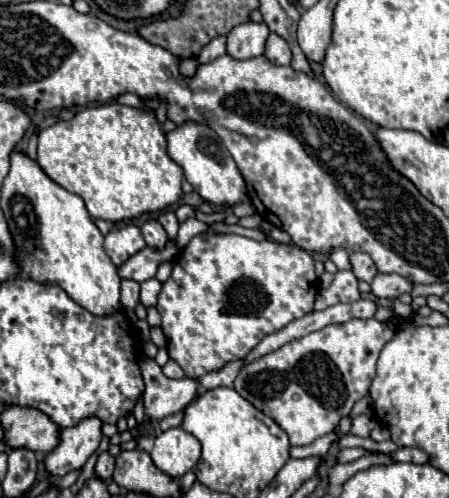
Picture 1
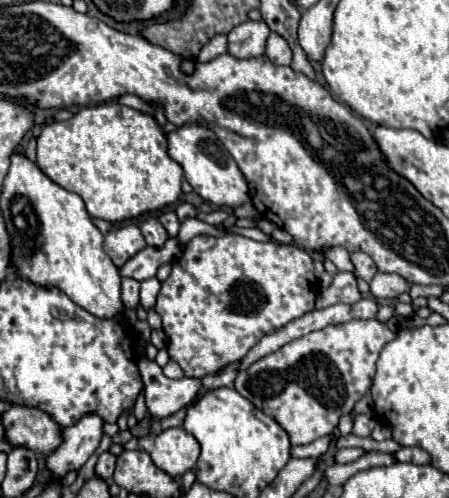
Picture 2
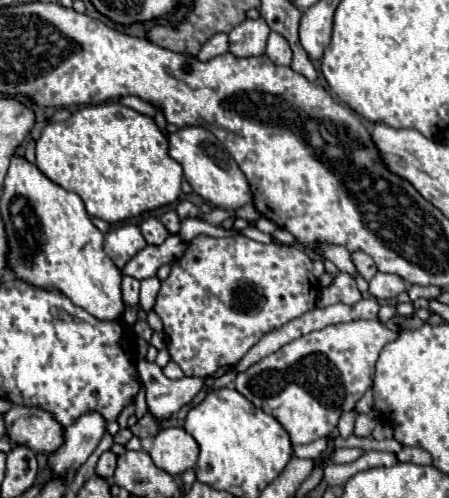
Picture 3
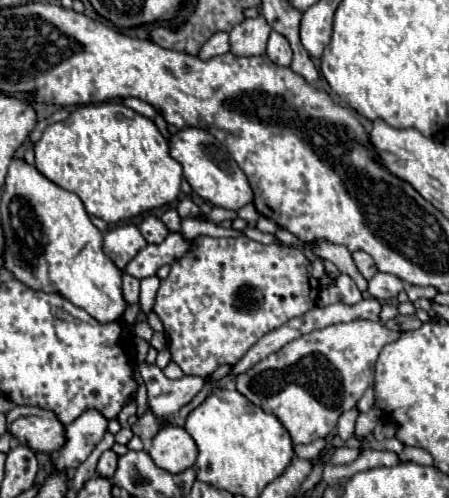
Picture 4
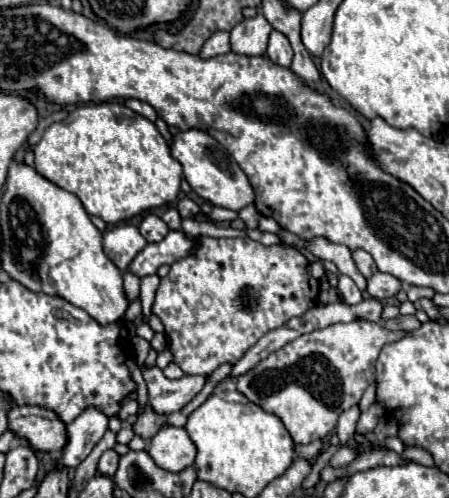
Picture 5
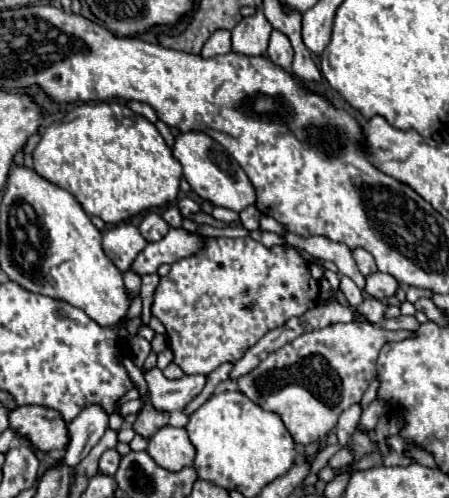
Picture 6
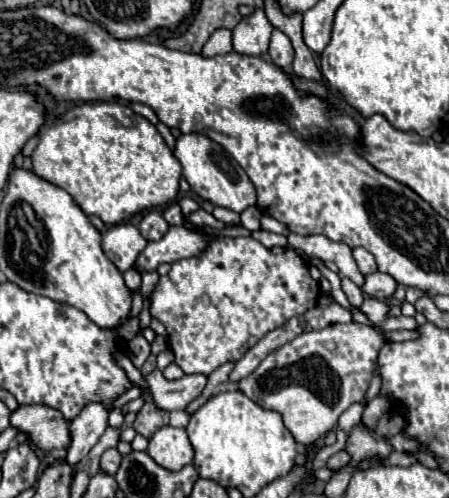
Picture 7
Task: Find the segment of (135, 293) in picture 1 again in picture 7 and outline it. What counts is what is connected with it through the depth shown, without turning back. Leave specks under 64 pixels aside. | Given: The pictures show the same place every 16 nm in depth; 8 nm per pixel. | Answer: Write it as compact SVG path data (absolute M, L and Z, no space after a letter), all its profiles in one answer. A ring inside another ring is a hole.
M130 268L128 271L123 273L123 279L132 294L140 288L141 274L134 270L134 268Z

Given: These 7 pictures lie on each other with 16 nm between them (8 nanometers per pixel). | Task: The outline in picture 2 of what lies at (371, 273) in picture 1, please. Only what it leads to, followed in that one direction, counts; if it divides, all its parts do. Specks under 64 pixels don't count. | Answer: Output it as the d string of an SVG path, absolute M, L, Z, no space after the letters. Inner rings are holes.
M354 252L354 254L350 256L350 260L352 260L352 266L354 266L354 274L356 274L358 278L370 282L370 280L376 276L378 270L376 270L376 266L374 266L374 260L372 260L368 254L364 254L364 252Z

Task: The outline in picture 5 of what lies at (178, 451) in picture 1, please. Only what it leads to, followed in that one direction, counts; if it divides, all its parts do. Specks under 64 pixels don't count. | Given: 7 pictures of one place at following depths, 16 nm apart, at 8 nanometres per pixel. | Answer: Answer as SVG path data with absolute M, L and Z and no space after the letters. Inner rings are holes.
M162 426L152 438L148 454L160 468L168 472L182 472L194 464L196 446L184 428Z

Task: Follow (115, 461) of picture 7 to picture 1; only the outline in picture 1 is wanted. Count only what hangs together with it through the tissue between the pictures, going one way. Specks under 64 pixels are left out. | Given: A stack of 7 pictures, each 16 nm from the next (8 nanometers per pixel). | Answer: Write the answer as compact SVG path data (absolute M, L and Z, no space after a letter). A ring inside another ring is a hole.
M102 452L98 456L96 466L94 466L96 478L100 478L102 482L110 482L112 480L112 472L114 472L114 456L110 456L108 452Z

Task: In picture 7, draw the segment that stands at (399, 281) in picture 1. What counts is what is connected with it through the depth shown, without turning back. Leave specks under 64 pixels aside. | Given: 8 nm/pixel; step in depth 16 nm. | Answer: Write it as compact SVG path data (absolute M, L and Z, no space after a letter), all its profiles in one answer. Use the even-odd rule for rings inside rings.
M374 272L372 276L366 276L366 284L364 284L364 292L372 298L378 298L378 300L386 300L394 294L398 282L388 276L388 274L382 274L382 272Z

